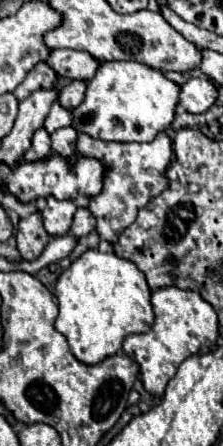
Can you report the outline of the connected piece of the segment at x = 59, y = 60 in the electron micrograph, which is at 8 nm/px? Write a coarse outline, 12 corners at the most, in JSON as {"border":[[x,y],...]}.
{"border":[[51,51],[47,65],[61,77],[89,81],[99,63],[89,53]]}

